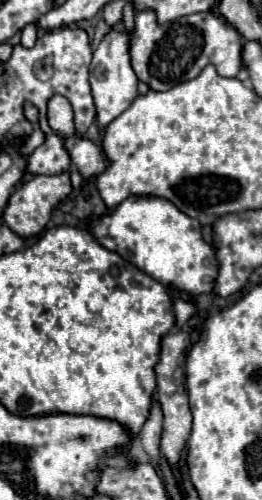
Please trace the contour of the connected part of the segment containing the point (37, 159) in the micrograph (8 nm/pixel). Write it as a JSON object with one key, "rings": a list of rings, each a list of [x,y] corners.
{"rings":[[[46,116],[38,120],[40,128],[44,132],[44,142],[34,150],[34,154],[26,160],[26,172],[32,176],[38,174],[56,174],[64,172],[70,166],[70,156],[64,150],[64,144],[60,136],[56,136],[46,122]]]}

